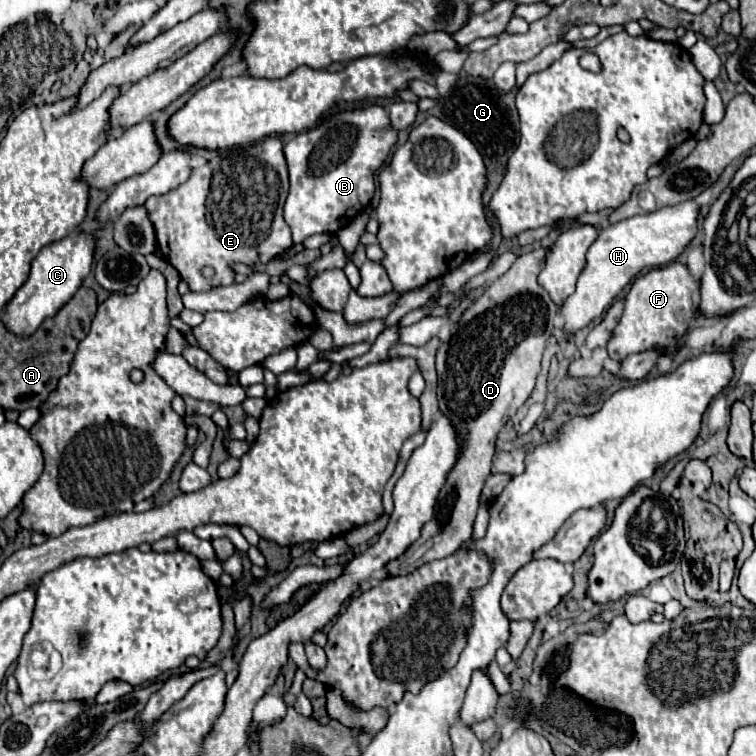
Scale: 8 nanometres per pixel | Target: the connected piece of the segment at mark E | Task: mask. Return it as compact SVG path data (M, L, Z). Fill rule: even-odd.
M266 137L250 147L234 147L220 151L206 165L194 169L186 183L164 195L154 195L146 201L146 209L156 229L158 251L172 267L176 267L176 271L190 285L192 291L208 291L212 287L232 285L234 271L230 269L230 263L250 265L258 261L272 261L274 257L292 247L290 227L282 217L288 187L288 169L282 141L278 137ZM206 267L214 271L212 277L204 275Z

